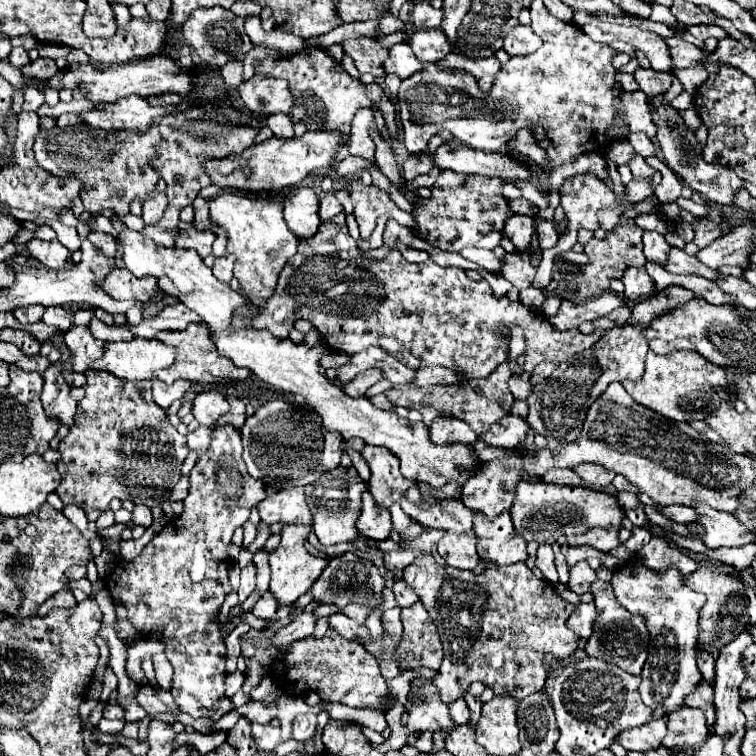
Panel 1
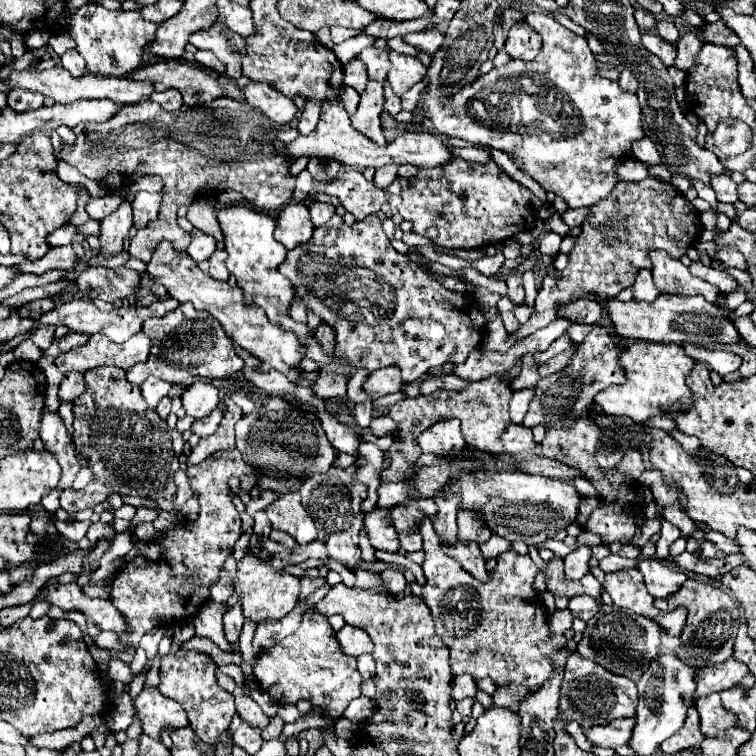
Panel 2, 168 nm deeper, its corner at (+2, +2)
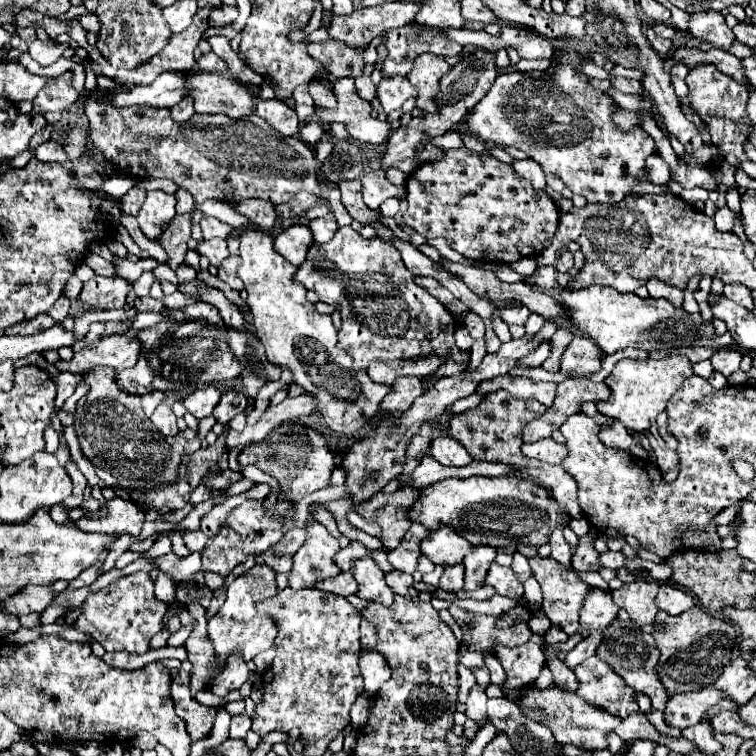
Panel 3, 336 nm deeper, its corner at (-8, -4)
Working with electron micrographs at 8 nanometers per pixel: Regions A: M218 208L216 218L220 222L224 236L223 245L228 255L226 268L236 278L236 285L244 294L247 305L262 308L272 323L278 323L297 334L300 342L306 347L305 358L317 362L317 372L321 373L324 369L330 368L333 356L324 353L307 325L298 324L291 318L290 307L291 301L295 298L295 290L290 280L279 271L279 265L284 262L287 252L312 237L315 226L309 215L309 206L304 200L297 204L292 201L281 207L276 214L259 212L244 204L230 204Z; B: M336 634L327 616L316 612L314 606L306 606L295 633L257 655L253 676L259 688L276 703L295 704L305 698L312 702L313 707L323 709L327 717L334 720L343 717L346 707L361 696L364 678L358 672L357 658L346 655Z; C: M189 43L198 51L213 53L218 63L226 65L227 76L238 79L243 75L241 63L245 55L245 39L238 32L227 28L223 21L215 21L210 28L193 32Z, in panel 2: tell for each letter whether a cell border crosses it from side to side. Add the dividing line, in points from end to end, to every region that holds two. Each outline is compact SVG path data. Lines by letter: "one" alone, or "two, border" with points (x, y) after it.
A: two, border (274, 214), (276, 225), (273, 237), (288, 250)
B: one
C: one

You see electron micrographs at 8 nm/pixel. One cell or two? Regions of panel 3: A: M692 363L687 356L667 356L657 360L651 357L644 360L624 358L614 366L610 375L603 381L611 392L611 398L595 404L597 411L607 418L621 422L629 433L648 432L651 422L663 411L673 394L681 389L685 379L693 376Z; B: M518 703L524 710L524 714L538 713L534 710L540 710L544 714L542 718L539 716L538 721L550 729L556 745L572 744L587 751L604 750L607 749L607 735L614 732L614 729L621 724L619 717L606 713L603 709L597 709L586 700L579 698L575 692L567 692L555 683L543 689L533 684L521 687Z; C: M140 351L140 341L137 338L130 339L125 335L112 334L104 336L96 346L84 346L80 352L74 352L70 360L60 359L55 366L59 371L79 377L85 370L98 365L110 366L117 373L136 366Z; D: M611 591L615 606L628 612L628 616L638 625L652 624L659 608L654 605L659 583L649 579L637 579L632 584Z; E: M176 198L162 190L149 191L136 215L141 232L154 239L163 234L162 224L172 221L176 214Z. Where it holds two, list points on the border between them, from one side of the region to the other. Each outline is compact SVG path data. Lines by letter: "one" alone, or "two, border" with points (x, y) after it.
A: one
B: one
C: one
D: one
E: one

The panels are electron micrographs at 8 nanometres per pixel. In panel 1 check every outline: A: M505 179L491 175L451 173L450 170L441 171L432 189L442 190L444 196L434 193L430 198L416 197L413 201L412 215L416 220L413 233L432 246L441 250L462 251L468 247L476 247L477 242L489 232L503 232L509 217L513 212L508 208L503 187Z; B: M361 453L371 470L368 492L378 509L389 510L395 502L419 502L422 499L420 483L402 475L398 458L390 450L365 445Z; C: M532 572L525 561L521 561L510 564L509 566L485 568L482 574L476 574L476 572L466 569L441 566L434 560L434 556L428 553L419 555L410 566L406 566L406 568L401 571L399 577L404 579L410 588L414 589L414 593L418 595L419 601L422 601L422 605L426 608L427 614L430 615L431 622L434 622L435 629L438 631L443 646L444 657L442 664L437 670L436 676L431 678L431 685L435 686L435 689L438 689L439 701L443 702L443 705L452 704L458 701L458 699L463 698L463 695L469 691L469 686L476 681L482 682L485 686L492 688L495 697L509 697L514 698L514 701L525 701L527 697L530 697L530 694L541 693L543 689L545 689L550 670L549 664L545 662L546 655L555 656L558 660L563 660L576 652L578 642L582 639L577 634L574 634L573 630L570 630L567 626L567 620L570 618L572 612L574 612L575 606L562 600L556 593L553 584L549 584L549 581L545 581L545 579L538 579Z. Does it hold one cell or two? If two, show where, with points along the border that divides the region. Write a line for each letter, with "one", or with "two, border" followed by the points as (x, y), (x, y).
A: one
B: one
C: one

